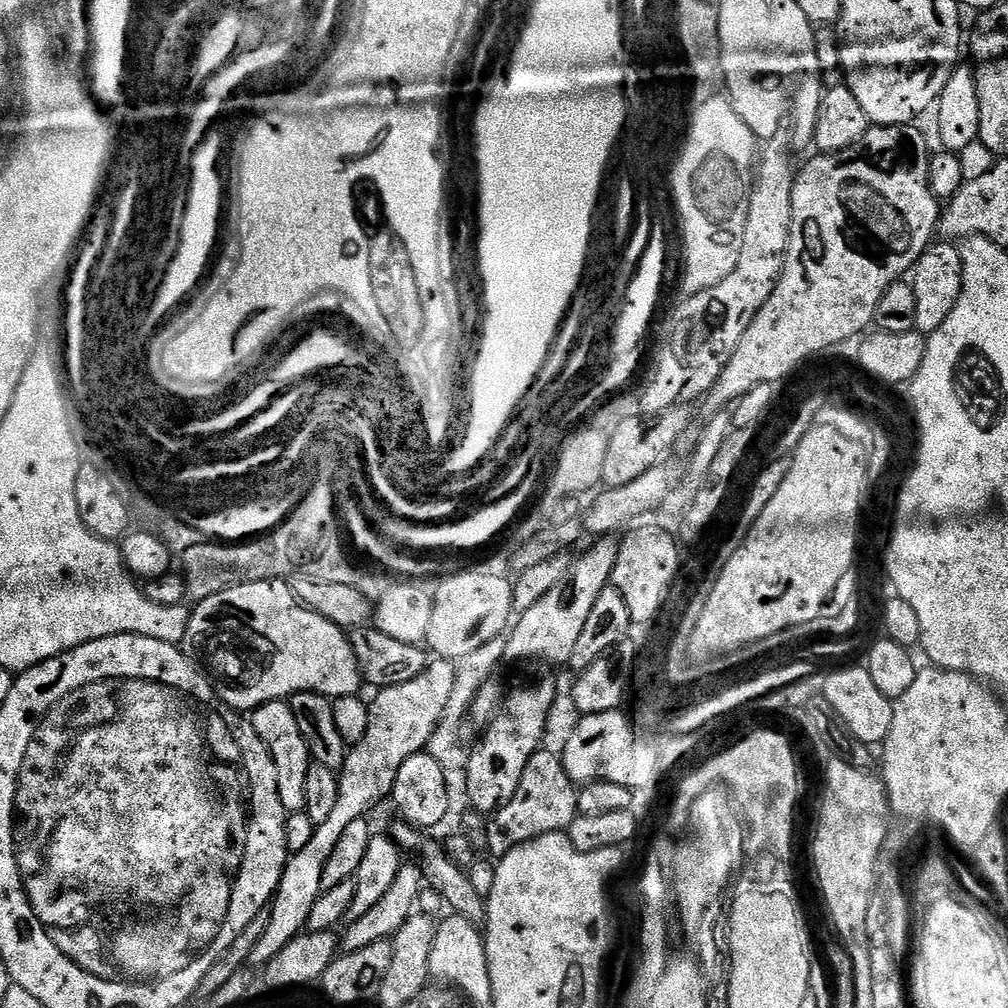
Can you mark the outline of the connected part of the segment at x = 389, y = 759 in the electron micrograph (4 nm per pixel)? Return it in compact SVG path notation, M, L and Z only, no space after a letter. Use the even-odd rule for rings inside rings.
M439 658L433 661L433 664L431 661L424 667L418 678L410 678L410 682L402 682L398 686L379 689L375 693L376 697L370 700L366 735L362 742L347 749L344 765L338 769L340 785L334 811L330 813L330 818L326 818L326 822L315 825L310 843L304 849L291 853L284 863L284 873L276 887L276 895L272 897L267 909L266 930L262 930L262 938L254 942L254 950L250 950L248 964L253 969L265 969L296 936L307 929L310 910L314 910L314 902L318 902L322 892L322 870L326 870L326 861L338 838L342 838L350 822L365 819L375 804L387 801L398 778L398 770L402 770L402 762L427 749L434 730L448 708L457 669L453 661Z

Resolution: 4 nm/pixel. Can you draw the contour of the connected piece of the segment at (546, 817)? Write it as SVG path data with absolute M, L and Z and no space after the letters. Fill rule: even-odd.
M547 750L534 753L530 762L526 762L526 770L522 770L522 778L518 782L518 790L514 790L514 798L510 798L510 802L491 813L488 820L487 851L499 858L540 836L551 832L567 833L570 822L574 822L578 814L577 791L577 785L566 774L564 761L557 753L556 756Z

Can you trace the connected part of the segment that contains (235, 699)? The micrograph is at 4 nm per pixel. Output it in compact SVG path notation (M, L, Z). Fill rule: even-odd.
M283 579L234 585L197 603L188 617L182 651L212 681L219 703L235 708L241 714L251 713L266 702L288 700L299 692L316 692L320 696L335 698L355 696L362 688L360 667L354 658L349 633L334 622L322 618L322 614L305 608ZM231 640L236 644L244 644L248 656L242 657L240 665L228 676L232 660L224 656L224 644Z

